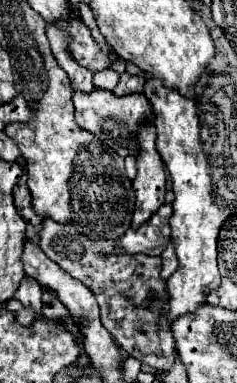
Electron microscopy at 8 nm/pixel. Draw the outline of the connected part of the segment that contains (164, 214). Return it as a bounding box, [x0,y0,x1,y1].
[122,205,172,257]

